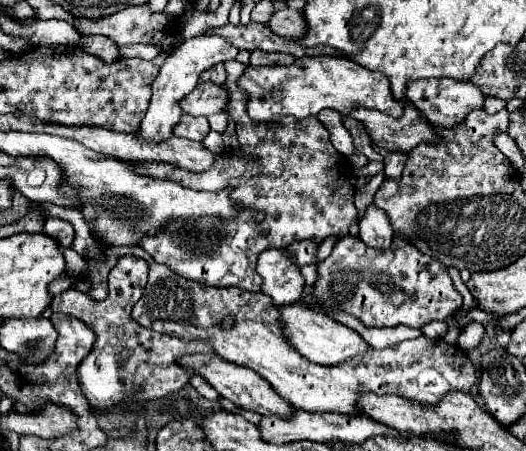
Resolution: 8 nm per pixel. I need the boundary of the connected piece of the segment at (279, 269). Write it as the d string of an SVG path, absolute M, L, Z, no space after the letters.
M269 249L259 255L257 273L263 277L261 291L273 299L275 305L289 305L301 299L305 279L293 263L291 253L283 249Z

